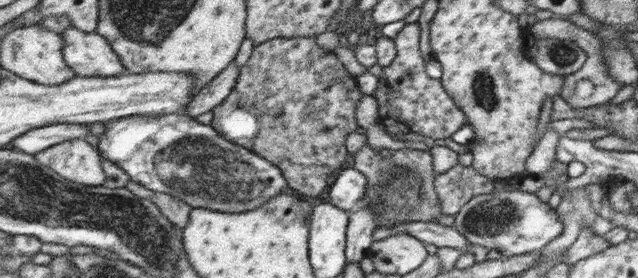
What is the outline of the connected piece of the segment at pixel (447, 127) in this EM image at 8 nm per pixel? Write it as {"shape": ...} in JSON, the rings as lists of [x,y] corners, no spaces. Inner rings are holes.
{"shape":[[[418,23],[405,24],[396,37],[392,39],[396,49],[395,57],[389,65],[382,68],[381,76],[377,77],[378,85],[372,97],[378,104],[378,113],[375,123],[378,123],[381,129],[387,133],[417,133],[431,137],[437,143],[440,143],[445,137],[453,135],[459,127],[466,125],[466,117],[464,113],[453,103],[447,93],[442,89],[440,79],[432,79],[425,74],[425,64],[419,54],[417,46],[420,28]]]}

